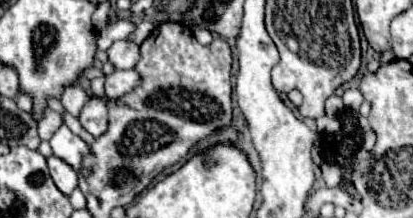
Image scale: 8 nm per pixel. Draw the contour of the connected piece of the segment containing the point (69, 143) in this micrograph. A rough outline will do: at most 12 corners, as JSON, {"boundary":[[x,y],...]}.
{"boundary":[[66,124],[50,138],[54,156],[78,174],[90,146]]}

